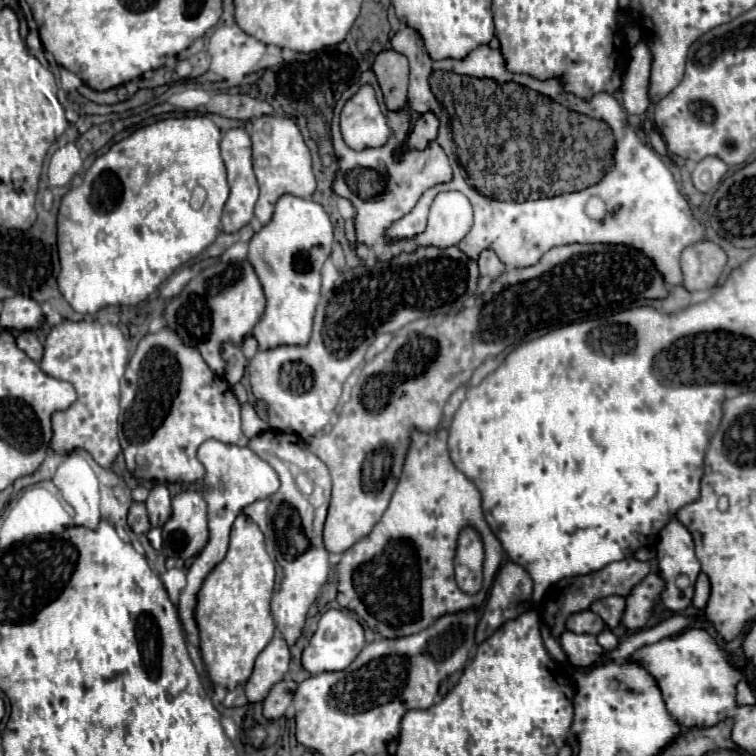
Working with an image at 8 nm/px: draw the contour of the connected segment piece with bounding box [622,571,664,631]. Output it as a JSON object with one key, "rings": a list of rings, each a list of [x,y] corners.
{"rings":[[[652,571],[640,585],[632,589],[632,593],[626,597],[626,609],[622,615],[622,625],[626,629],[638,631],[646,625],[646,621],[654,613],[656,601],[660,599],[662,587],[664,581],[658,577],[656,571]]]}

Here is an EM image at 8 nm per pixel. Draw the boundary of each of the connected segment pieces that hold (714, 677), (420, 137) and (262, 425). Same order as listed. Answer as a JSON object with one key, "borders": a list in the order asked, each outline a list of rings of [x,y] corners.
{"borders":[[[[688,627],[688,629],[680,631],[678,635],[666,637],[662,641],[658,641],[658,643],[652,643],[652,645],[644,645],[642,649],[638,649],[632,655],[632,661],[638,661],[658,681],[668,711],[684,727],[712,727],[718,721],[730,717],[734,713],[734,709],[736,709],[736,699],[734,699],[736,683],[740,681],[742,675],[740,675],[740,671],[736,667],[732,667],[728,663],[728,655],[724,651],[720,651],[716,641],[704,629]]],[[[430,111],[420,115],[420,119],[414,123],[414,131],[408,135],[408,145],[414,149],[424,149],[430,141],[434,141],[438,135],[438,117]]],[[[244,403],[242,405],[242,431],[244,431],[244,435],[248,439],[252,439],[252,437],[256,437],[268,429],[270,429],[270,425],[258,417],[254,407],[250,403]]]]}

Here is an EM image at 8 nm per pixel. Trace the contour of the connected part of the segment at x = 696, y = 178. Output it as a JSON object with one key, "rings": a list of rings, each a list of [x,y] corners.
{"rings":[[[706,157],[696,165],[696,169],[692,173],[692,183],[698,191],[708,193],[714,187],[718,187],[718,183],[724,179],[726,171],[728,171],[728,165],[724,161],[720,161],[718,157]]]}

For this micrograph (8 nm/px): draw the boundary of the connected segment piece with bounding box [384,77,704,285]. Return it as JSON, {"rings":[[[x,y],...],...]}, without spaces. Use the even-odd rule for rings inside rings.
{"rings":[[[530,77],[530,89],[536,89],[538,93],[544,93],[546,97],[552,97],[556,103],[576,109],[580,113],[588,113],[588,117],[600,117],[600,121],[608,123],[616,137],[616,157],[614,167],[592,187],[566,193],[558,197],[546,197],[538,201],[496,201],[480,195],[470,183],[460,179],[462,183],[456,185],[436,185],[428,189],[420,201],[416,203],[416,209],[408,213],[408,217],[402,217],[394,225],[386,229],[386,241],[396,243],[402,239],[412,239],[418,233],[426,229],[426,217],[428,207],[432,199],[440,191],[460,191],[470,199],[470,205],[474,209],[474,225],[470,233],[459,243],[459,248],[470,257],[478,259],[482,249],[492,249],[500,261],[504,261],[506,269],[516,267],[528,267],[536,265],[540,257],[558,245],[568,243],[610,243],[610,245],[626,245],[630,249],[642,251],[660,271],[666,285],[680,285],[682,283],[682,271],[680,271],[680,253],[684,247],[694,245],[696,241],[704,239],[704,229],[694,217],[686,197],[680,193],[680,187],[670,171],[670,167],[660,159],[660,155],[642,145],[640,139],[632,129],[628,129],[626,113],[622,111],[620,103],[610,93],[596,93],[592,99],[578,99],[576,95],[568,93],[564,89],[562,77],[552,77],[546,81],[538,81]],[[588,197],[600,197],[606,203],[606,217],[602,221],[592,221],[586,213],[586,201]]]}

